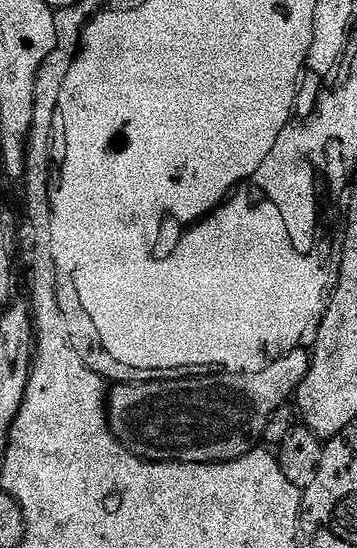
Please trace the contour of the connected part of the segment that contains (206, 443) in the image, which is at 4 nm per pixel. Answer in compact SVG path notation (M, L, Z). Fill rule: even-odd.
M292 354L285 361L278 362L270 370L257 370L251 374L230 374L220 372L211 376L186 376L181 380L155 380L153 382L119 382L111 385L106 400L106 423L114 434L116 441L126 450L131 450L137 458L148 462L231 462L255 449L263 441L263 434L273 414L287 405L297 395L298 386L308 376L310 359L305 354Z

